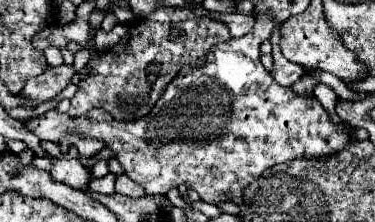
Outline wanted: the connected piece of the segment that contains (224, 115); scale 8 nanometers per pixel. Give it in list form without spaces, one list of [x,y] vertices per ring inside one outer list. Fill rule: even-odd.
[[[256,18],[256,26],[254,26],[254,30],[252,30],[250,34],[246,34],[246,36],[242,36],[242,38],[230,38],[228,42],[222,42],[222,44],[214,46],[214,50],[210,50],[210,54],[206,54],[204,64],[198,66],[198,68],[184,66],[184,70],[178,72],[178,74],[174,76],[174,80],[166,86],[166,90],[160,94],[158,102],[154,104],[154,110],[152,110],[150,114],[138,118],[138,120],[114,120],[114,118],[110,118],[110,114],[106,114],[106,110],[90,110],[90,114],[84,114],[82,118],[70,118],[68,114],[60,114],[58,110],[48,110],[46,114],[36,116],[36,118],[30,118],[30,120],[24,120],[22,124],[26,126],[28,132],[32,132],[34,136],[38,136],[40,140],[48,140],[48,142],[54,142],[54,144],[58,144],[58,140],[64,138],[64,136],[68,136],[68,134],[78,134],[80,138],[98,138],[98,140],[102,140],[102,142],[106,144],[106,148],[112,150],[114,156],[116,156],[116,160],[122,164],[124,174],[126,174],[128,178],[132,178],[136,184],[140,184],[140,186],[146,190],[146,194],[168,194],[170,188],[176,188],[176,186],[180,186],[180,184],[188,184],[192,190],[196,190],[196,192],[200,194],[200,198],[202,198],[204,202],[210,202],[210,204],[224,204],[224,202],[228,202],[230,198],[240,198],[240,196],[242,196],[242,190],[244,190],[250,182],[254,182],[254,180],[256,180],[264,170],[268,170],[270,166],[274,166],[274,164],[278,164],[278,162],[288,162],[288,160],[294,160],[294,158],[302,158],[302,156],[308,156],[308,154],[310,154],[310,156],[332,154],[332,152],[344,150],[344,148],[352,142],[352,130],[354,130],[354,128],[352,128],[350,124],[346,124],[346,128],[340,130],[340,128],[332,122],[332,118],[330,118],[330,114],[324,110],[324,106],[318,102],[318,98],[300,96],[300,94],[296,94],[290,86],[288,86],[288,88],[280,86],[280,84],[272,78],[272,74],[262,66],[262,62],[260,62],[260,42],[264,42],[264,40],[270,38],[272,28],[274,28],[274,22],[272,22],[270,18]]]

